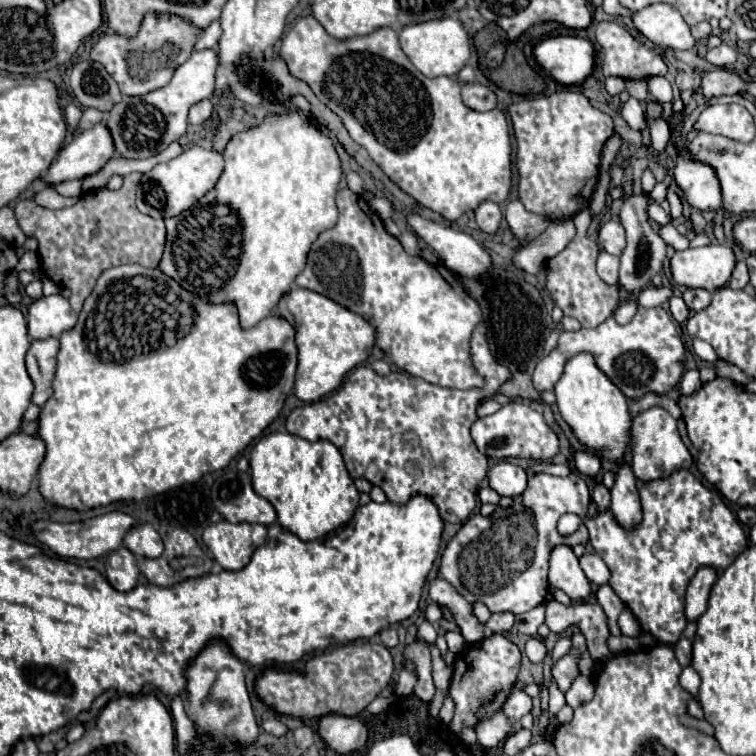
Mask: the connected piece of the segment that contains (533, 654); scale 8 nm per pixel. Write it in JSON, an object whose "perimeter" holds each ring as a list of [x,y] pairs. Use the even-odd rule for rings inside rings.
{"perimeter":[[[537,636],[529,638],[527,644],[525,644],[525,656],[527,656],[533,664],[543,662],[543,658],[547,656],[547,646],[545,646],[545,642],[543,642],[541,638],[537,638]]]}

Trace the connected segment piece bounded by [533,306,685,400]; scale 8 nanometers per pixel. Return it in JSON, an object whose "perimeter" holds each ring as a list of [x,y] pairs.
{"perimeter":[[[637,308],[635,318],[621,326],[615,318],[607,318],[593,330],[581,328],[579,332],[563,332],[559,336],[557,348],[545,358],[539,360],[533,372],[533,386],[537,392],[553,390],[553,384],[559,380],[563,372],[563,364],[569,356],[577,352],[591,352],[595,356],[597,366],[611,378],[611,382],[631,400],[641,398],[645,392],[667,394],[675,388],[685,370],[685,348],[683,342],[663,308]]]}

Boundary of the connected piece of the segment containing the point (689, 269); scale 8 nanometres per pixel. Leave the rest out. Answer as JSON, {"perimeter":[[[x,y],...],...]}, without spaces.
{"perimeter":[[[707,244],[675,252],[671,258],[673,280],[687,288],[705,288],[715,292],[723,288],[735,268],[735,254],[729,246]]]}

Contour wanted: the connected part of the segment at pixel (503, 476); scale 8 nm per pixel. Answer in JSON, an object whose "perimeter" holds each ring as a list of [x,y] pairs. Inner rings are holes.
{"perimeter":[[[499,462],[495,464],[489,474],[489,486],[499,496],[519,496],[527,488],[527,474],[521,466],[511,462]]]}

